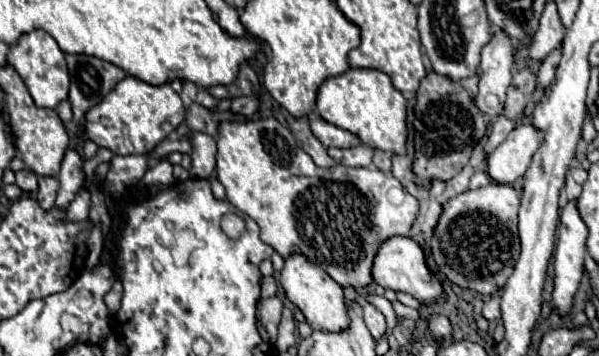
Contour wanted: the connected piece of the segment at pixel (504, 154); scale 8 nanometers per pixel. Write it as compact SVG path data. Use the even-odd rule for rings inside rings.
M520 124L508 138L488 156L488 174L502 184L514 184L530 166L532 154L536 152L542 134L530 126Z

